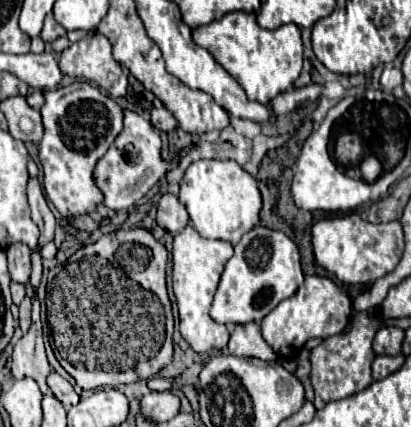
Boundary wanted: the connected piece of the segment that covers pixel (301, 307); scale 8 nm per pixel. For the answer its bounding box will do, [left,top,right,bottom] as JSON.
[263,275,353,359]

